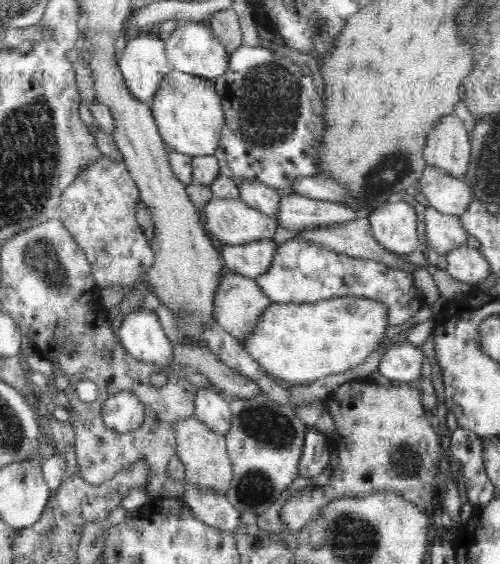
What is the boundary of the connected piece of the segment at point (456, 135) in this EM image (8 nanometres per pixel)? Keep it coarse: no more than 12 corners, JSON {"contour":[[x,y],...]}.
{"contour":[[434,121],[423,156],[428,166],[462,178],[471,160],[464,122]]}

